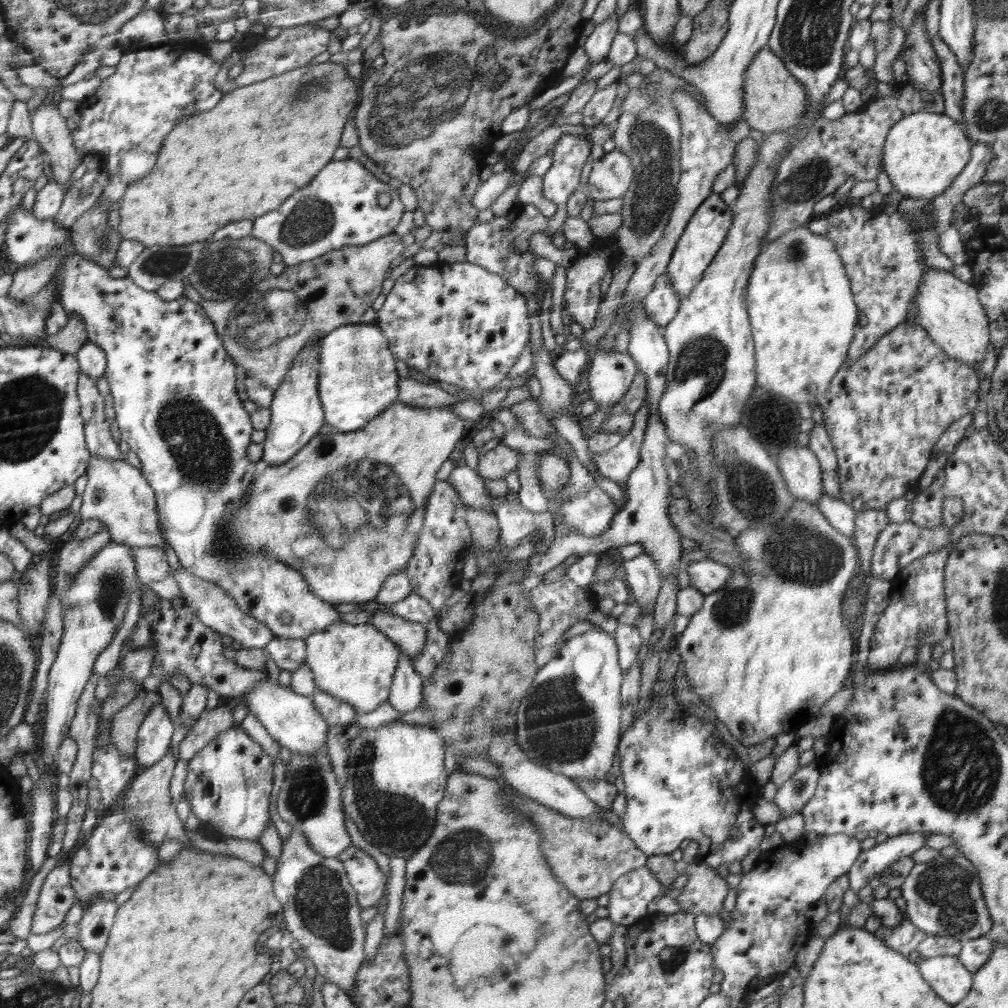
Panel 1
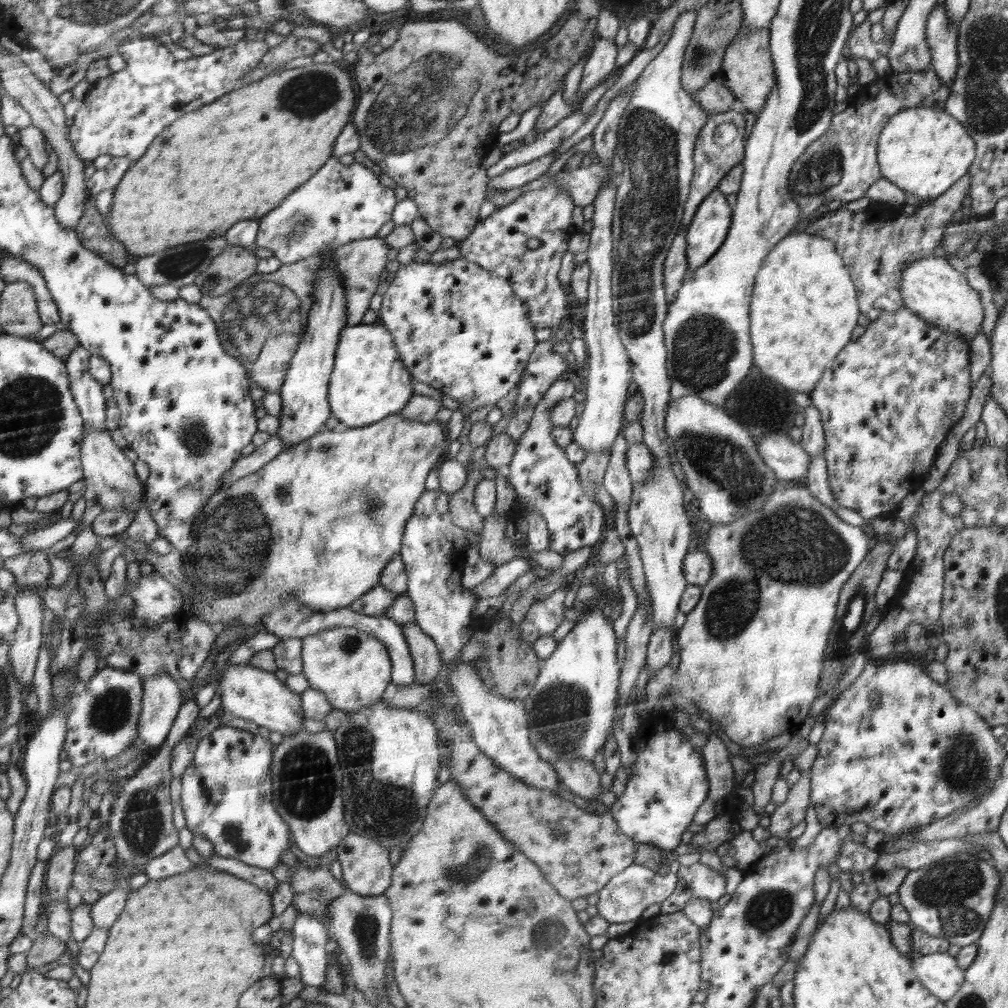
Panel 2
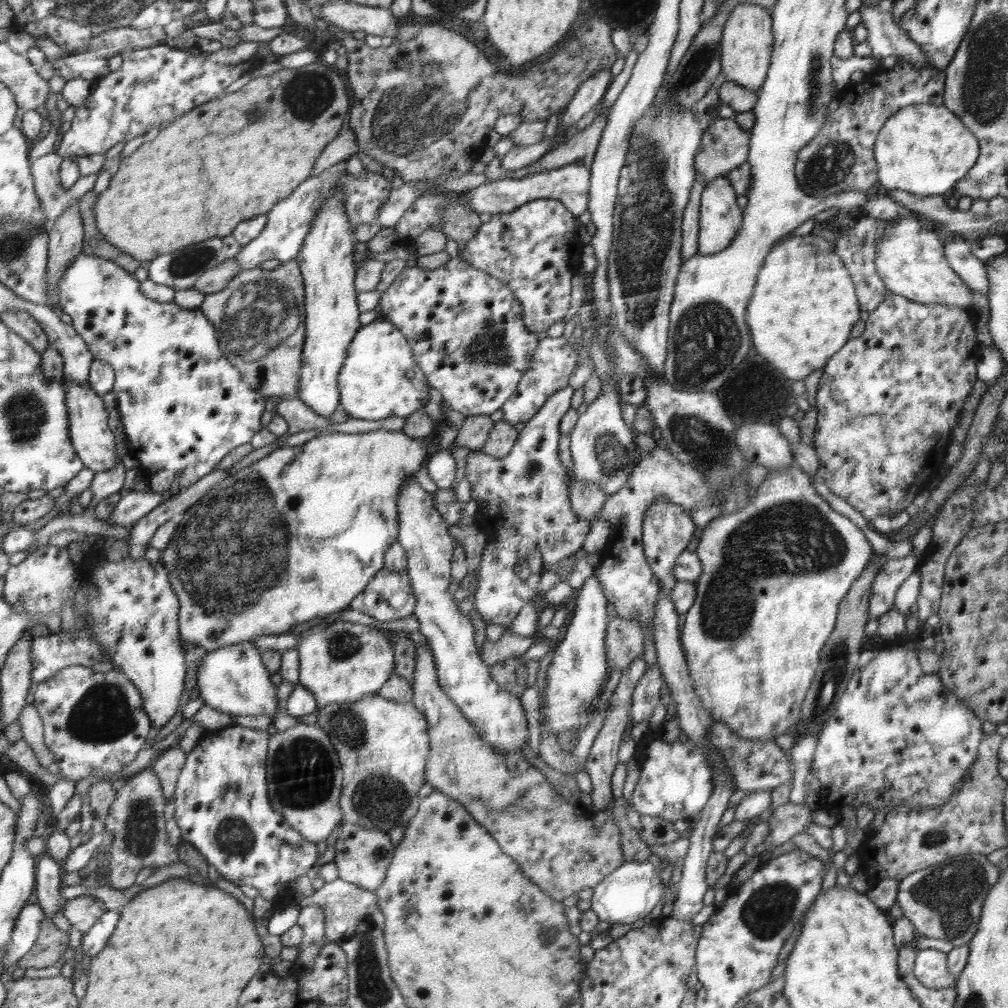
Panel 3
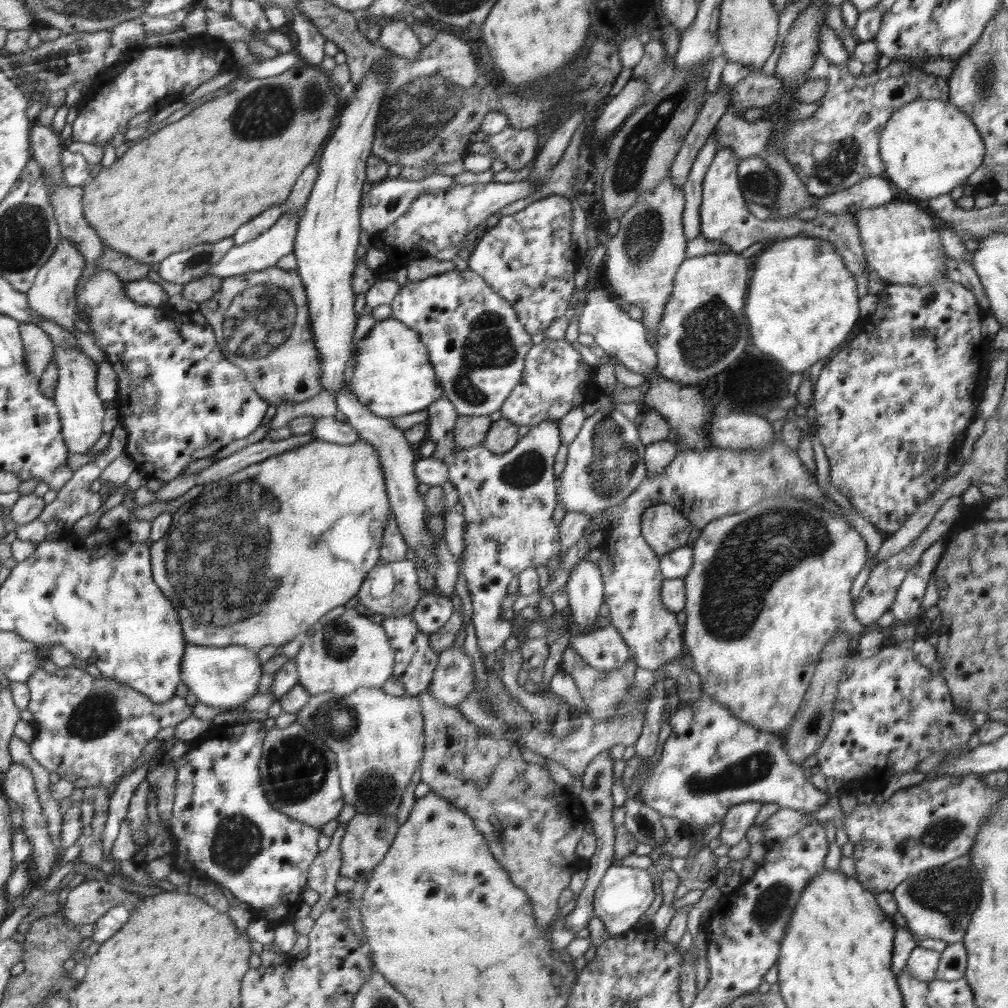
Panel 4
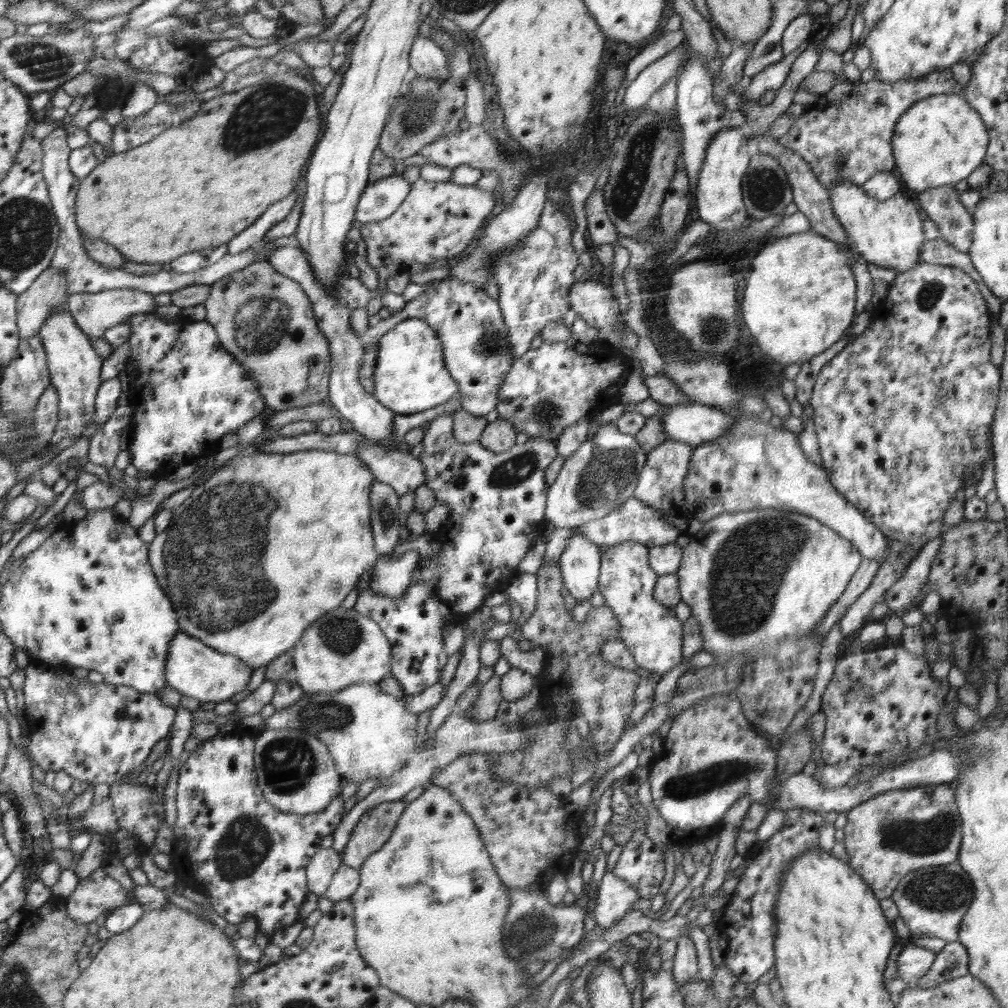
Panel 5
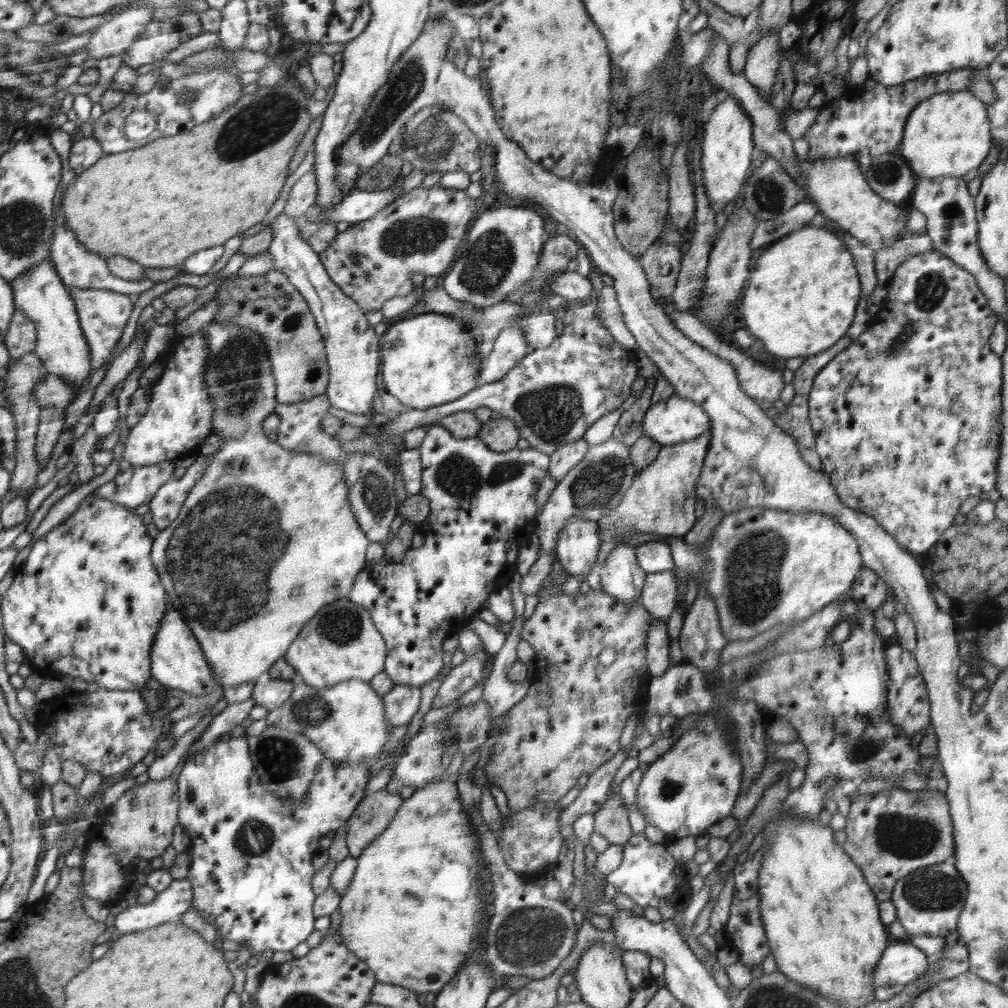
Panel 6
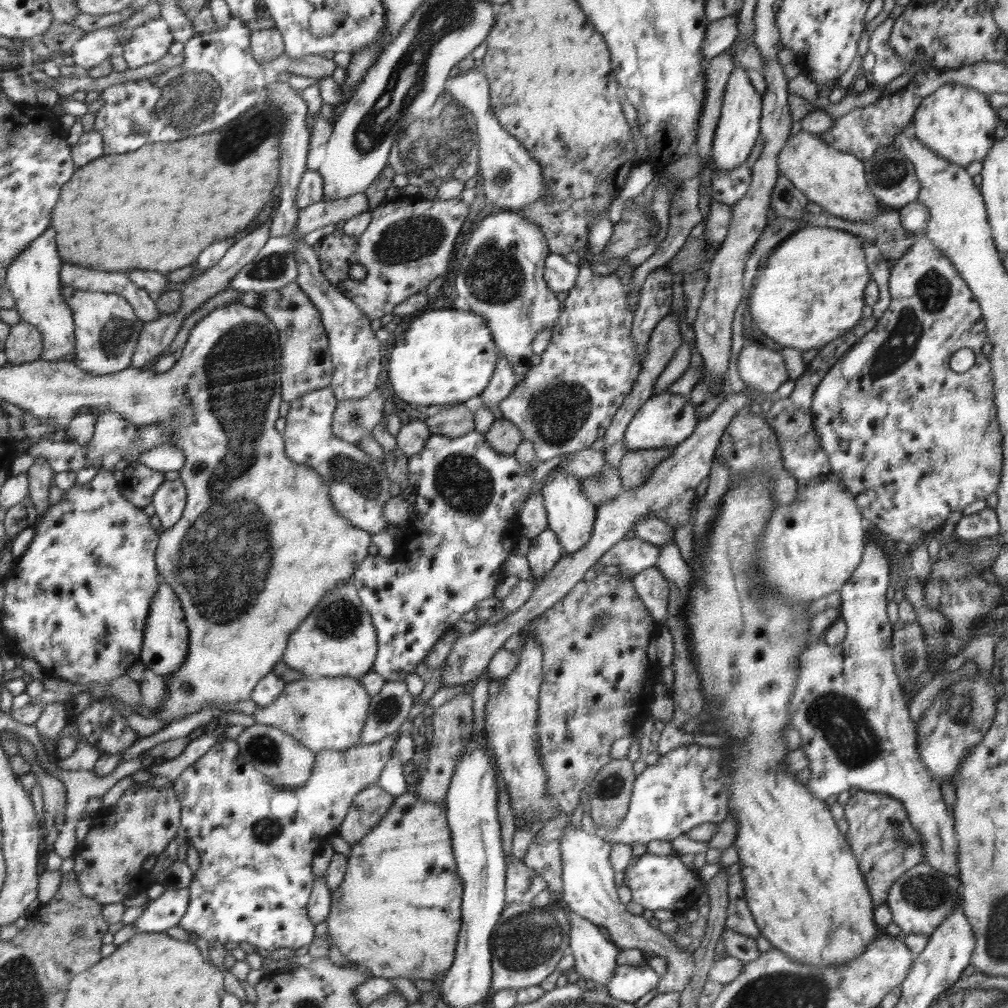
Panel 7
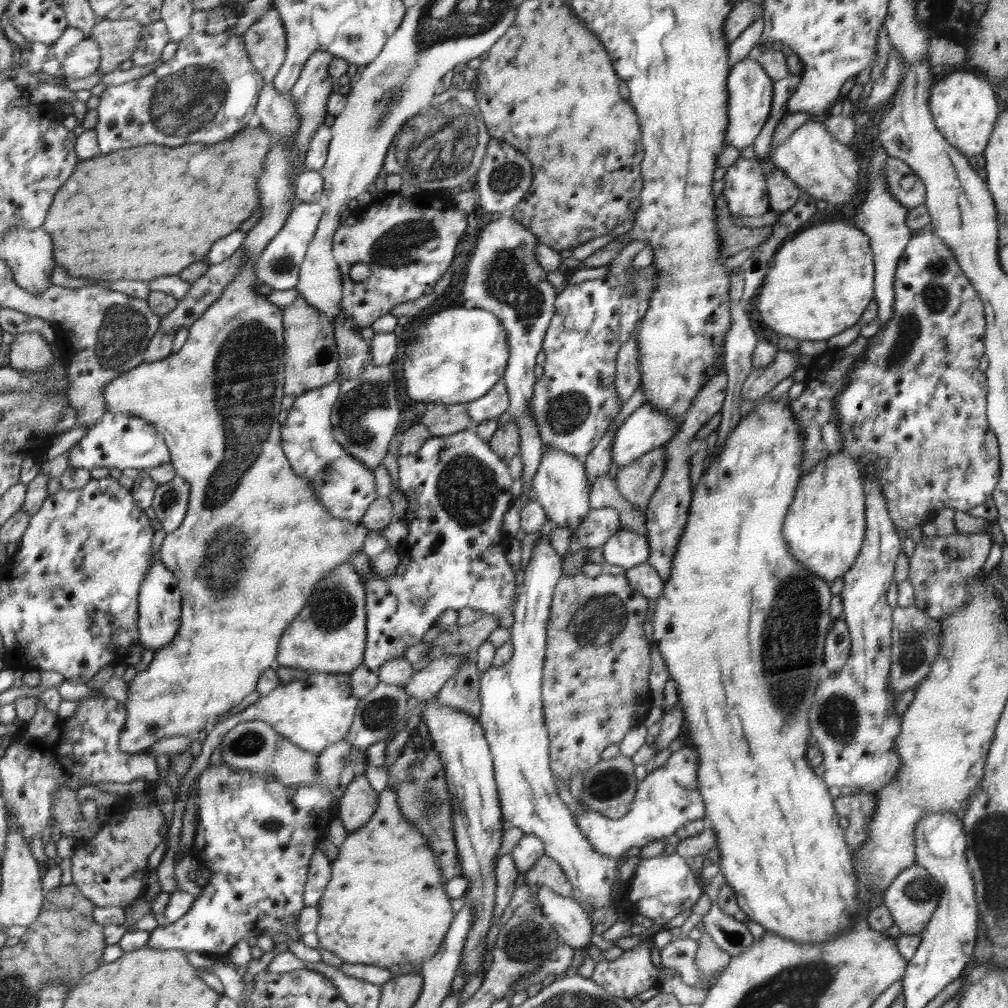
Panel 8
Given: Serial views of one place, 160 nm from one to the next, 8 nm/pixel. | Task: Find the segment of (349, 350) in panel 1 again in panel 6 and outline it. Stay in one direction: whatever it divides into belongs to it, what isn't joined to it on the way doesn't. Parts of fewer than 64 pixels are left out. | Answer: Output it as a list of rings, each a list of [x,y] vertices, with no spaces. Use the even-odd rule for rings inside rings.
[[[436,312],[422,313],[388,327],[381,338],[381,369],[385,392],[396,396],[404,406],[424,410],[460,399],[476,389],[483,362],[477,358],[476,335],[467,322],[462,323],[458,318]]]

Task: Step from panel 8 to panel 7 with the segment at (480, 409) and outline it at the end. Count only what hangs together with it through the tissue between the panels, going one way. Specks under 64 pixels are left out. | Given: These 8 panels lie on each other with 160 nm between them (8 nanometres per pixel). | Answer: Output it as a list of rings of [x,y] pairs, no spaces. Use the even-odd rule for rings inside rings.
[[[499,354],[496,370],[489,380],[488,386],[481,392],[484,404],[482,407],[490,409],[497,406],[505,396],[516,386],[517,378],[513,366],[506,357]]]

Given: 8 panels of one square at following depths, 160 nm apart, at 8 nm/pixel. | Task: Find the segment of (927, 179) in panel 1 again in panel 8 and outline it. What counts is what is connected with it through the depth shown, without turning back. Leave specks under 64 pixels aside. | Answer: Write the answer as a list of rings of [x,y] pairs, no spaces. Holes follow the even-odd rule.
[[[961,71],[951,73],[931,88],[929,109],[935,127],[950,146],[956,147],[967,158],[983,154],[992,136],[1001,109],[996,89],[989,78]]]

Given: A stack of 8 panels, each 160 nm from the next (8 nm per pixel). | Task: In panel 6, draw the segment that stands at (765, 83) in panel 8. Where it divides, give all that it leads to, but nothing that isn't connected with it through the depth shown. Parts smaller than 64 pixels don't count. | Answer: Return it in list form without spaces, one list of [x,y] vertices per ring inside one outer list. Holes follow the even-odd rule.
[[[731,94],[723,95],[705,122],[701,144],[701,175],[706,197],[712,205],[710,209],[714,213],[719,213],[722,209],[729,210],[747,181],[754,152],[752,129],[751,117],[743,111],[741,104]]]

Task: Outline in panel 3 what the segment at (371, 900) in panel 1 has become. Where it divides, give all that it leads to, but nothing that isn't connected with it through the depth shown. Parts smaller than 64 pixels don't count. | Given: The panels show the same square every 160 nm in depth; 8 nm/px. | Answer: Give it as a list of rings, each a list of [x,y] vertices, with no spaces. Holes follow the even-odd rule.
[[[343,823],[336,841],[336,857],[334,857],[333,862],[337,866],[340,879],[374,893],[388,874],[394,852],[396,849],[390,842],[388,832],[382,832],[378,828],[362,828],[358,824]]]

